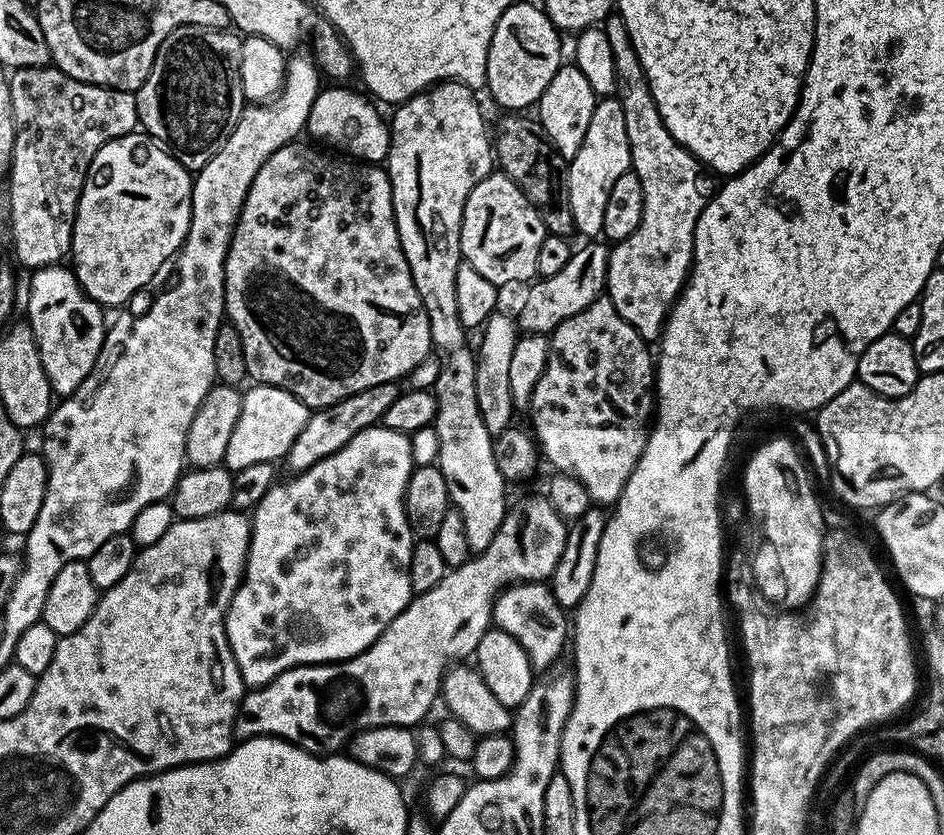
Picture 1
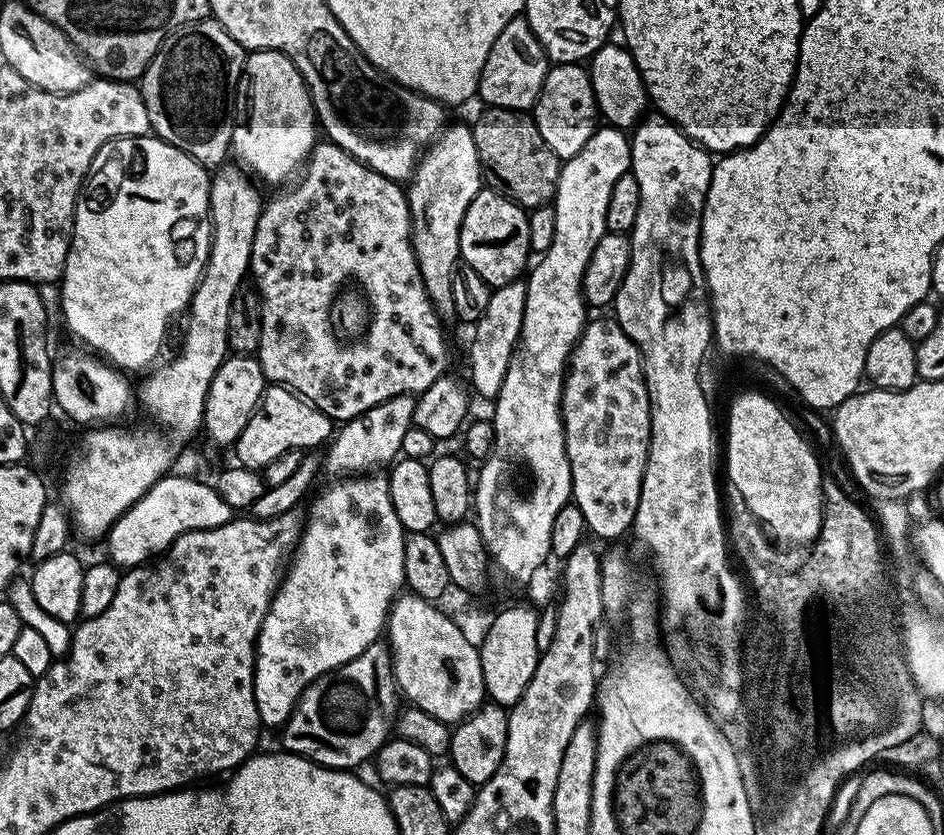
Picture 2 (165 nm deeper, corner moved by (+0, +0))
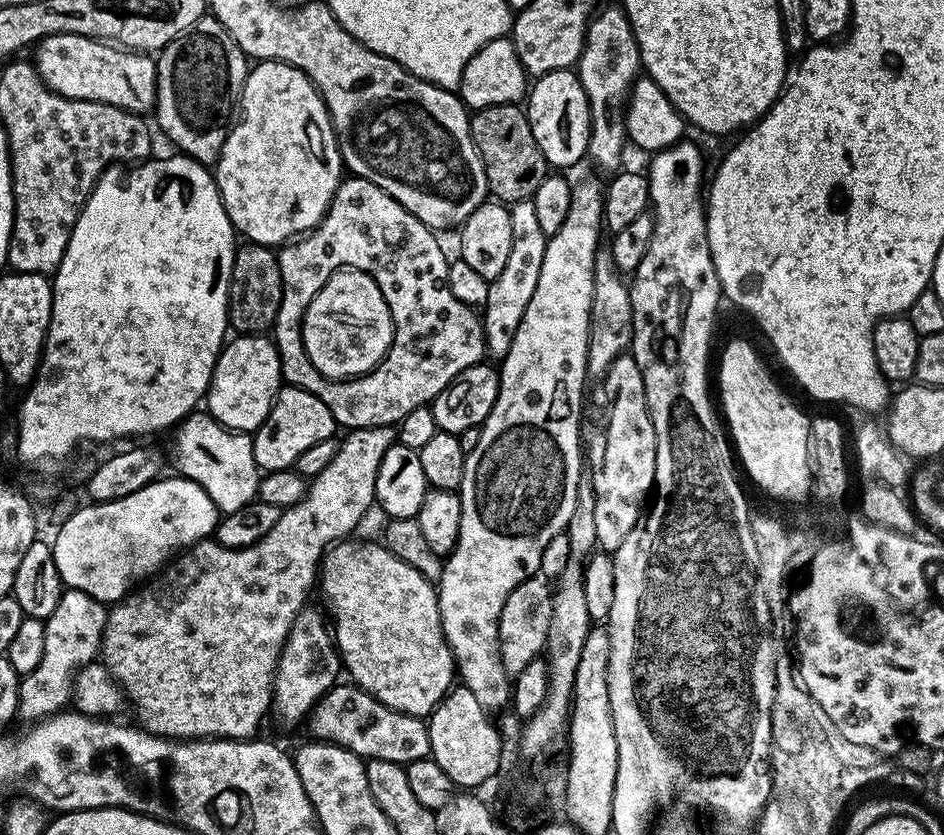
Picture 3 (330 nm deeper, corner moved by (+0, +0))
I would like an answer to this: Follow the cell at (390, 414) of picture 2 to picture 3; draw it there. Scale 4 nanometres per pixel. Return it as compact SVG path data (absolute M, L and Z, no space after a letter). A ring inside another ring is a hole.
M374 426L373 428L353 428L348 436L336 445L334 458L330 458L326 470L322 474L311 477L303 498L294 506L283 509L270 534L258 542L245 548L227 548L215 538L199 540L191 548L179 553L159 574L151 577L143 586L128 593L109 611L104 642L102 645L102 660L114 674L114 678L124 689L125 697L132 700L140 709L136 716L139 727L145 732L152 732L156 736L166 736L177 740L199 740L201 738L219 738L222 740L247 740L255 737L264 720L264 715L270 712L274 704L274 689L276 687L276 664L284 653L284 644L288 641L292 627L300 613L309 603L308 591L314 588L318 580L318 573L322 567L324 553L332 547L349 539L348 536L364 520L364 515L376 504L376 483L378 482L378 466L382 466L382 458L386 458L386 450L397 443L398 432L392 426Z

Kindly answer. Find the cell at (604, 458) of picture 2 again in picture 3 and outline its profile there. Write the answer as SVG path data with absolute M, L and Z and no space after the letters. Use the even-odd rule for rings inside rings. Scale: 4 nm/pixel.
M625 354L612 363L610 370L604 375L604 379L595 385L596 400L600 404L608 404L608 413L604 421L592 432L592 437L586 440L586 464L590 469L592 485L594 486L594 522L598 526L597 545L605 553L614 554L622 542L626 542L626 534L634 530L642 515L642 505L646 497L651 493L654 482L654 470L656 469L656 435L654 434L654 422L648 413L646 402L646 386L642 378L642 370L638 370L638 362Z

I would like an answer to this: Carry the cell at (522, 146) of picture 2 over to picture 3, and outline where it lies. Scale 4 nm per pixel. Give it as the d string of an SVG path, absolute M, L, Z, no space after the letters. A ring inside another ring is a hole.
M499 104L473 111L470 123L472 140L486 170L489 193L508 206L517 204L520 200L531 200L534 190L538 190L538 186L542 186L542 182L550 174L550 165L542 150L538 150L538 142L534 142L534 130L530 130L527 111L520 104Z

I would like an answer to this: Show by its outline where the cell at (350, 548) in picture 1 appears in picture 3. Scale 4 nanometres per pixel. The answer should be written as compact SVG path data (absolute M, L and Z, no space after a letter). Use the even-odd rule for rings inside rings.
M312 606L305 607L296 619L288 641L284 644L284 653L276 664L276 687L274 689L274 712L286 723L303 721L312 707L337 683L336 676L342 672L340 649L334 639L329 621Z

